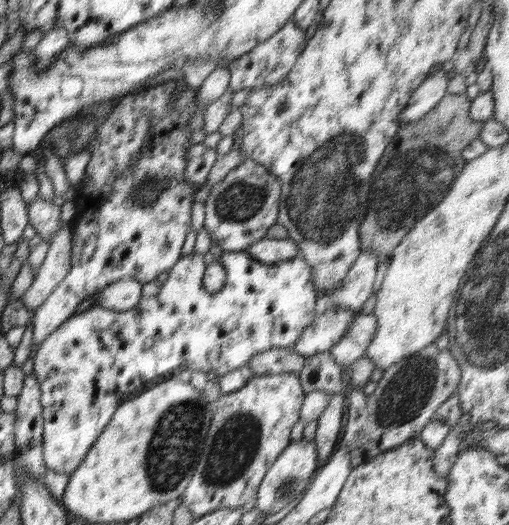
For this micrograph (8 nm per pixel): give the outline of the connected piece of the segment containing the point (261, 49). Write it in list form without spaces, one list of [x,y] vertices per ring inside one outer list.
[[[292,17],[268,40],[260,42],[250,52],[229,62],[227,69],[230,73],[229,88],[235,92],[245,88],[262,88],[266,84],[278,84],[288,71],[296,64],[298,57],[304,50],[306,31],[298,28]]]

